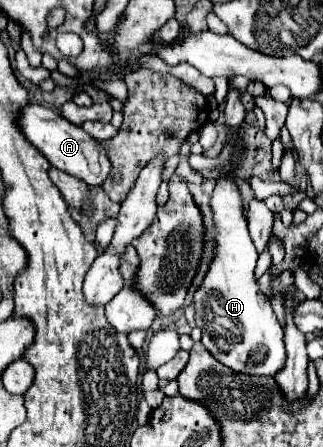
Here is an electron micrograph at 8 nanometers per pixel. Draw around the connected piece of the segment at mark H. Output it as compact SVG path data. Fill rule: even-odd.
M225 175L217 181L211 197L211 209L217 225L217 249L203 285L197 289L193 301L197 309L197 327L203 331L201 343L205 349L225 367L235 373L275 377L285 367L285 343L283 327L277 321L269 299L261 293L259 283L253 277L257 251L247 231L247 219L243 215L241 195L231 179Z

